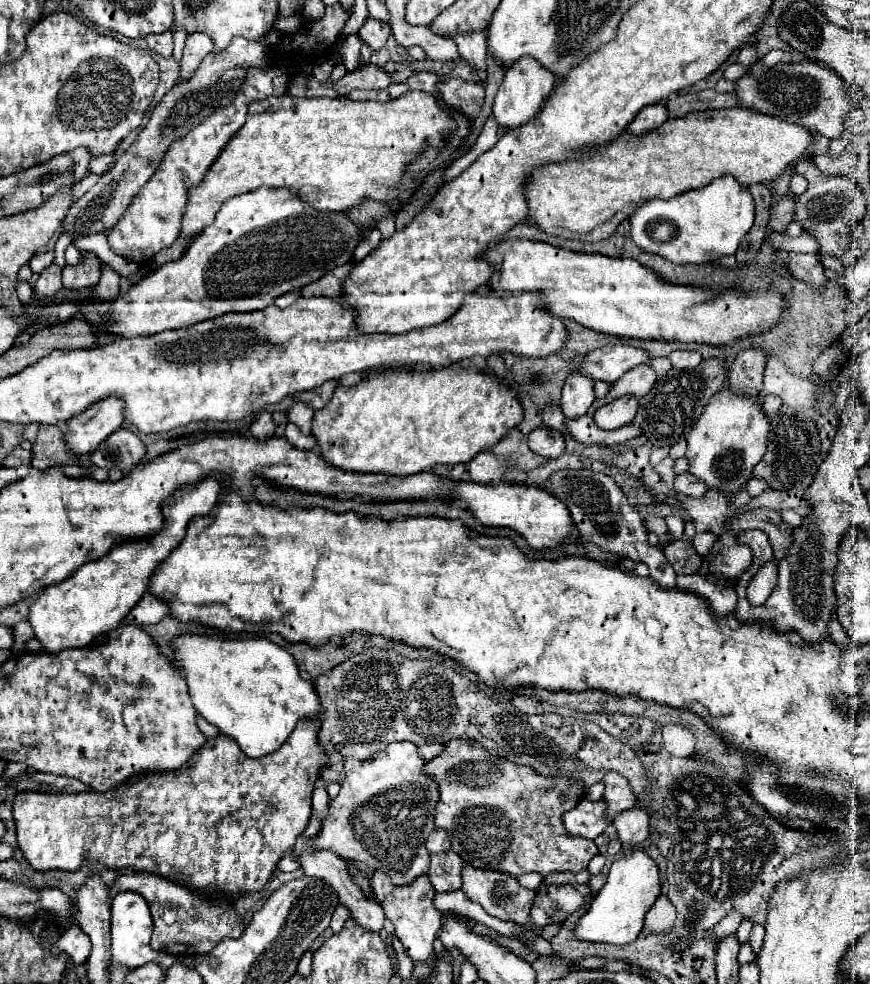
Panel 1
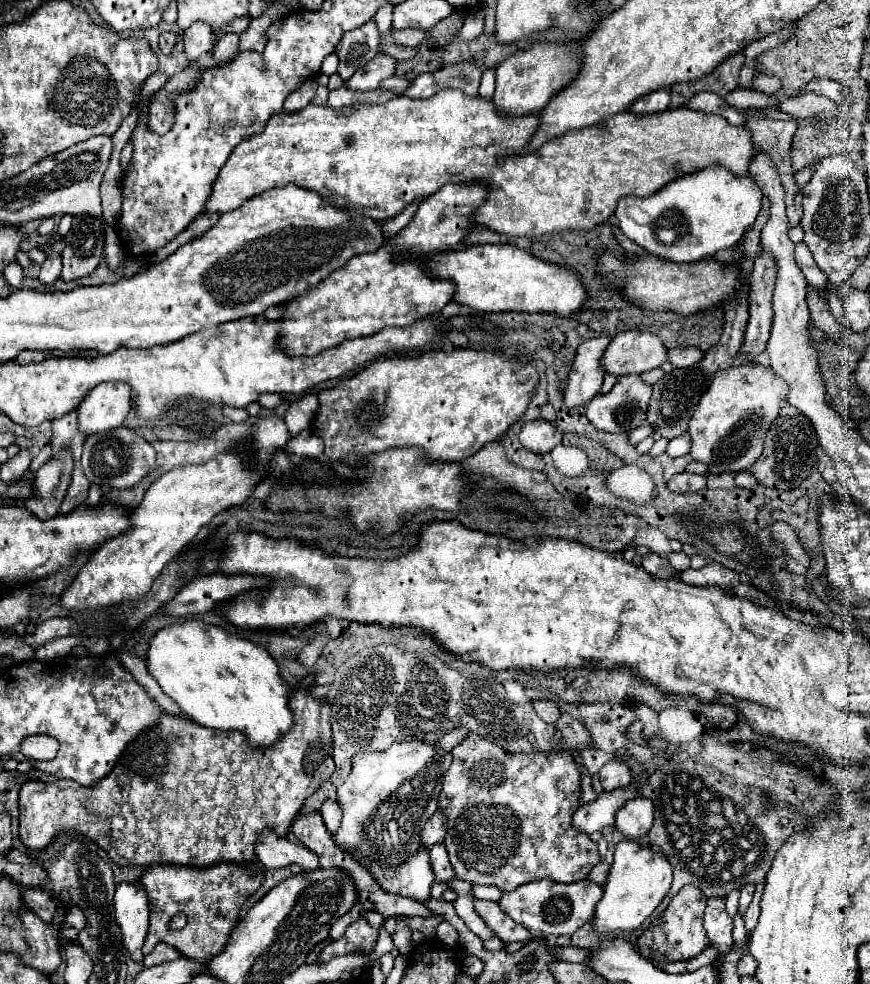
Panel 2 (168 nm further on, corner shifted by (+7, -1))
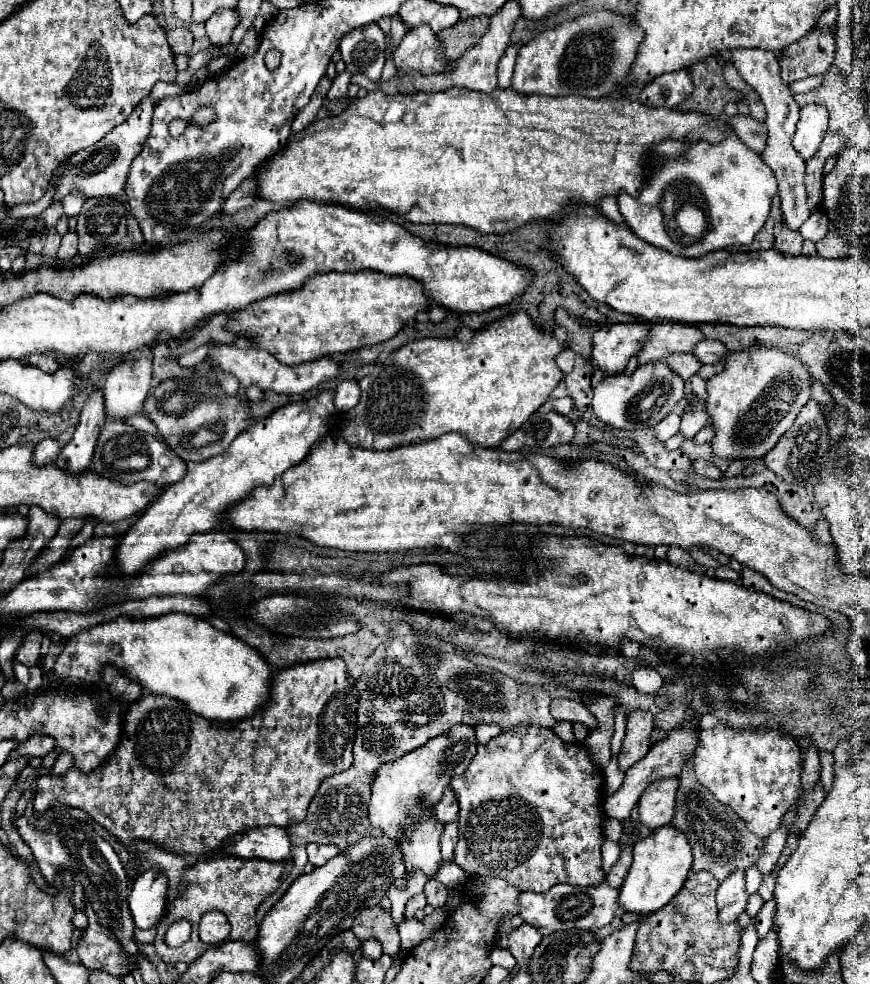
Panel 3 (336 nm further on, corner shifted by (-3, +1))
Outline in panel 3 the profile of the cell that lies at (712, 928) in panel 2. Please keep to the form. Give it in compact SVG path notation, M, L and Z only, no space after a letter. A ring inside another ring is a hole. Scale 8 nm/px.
M734 870L718 888L716 892L720 922L730 924L736 922L736 918L746 910L748 892L744 882L744 870Z

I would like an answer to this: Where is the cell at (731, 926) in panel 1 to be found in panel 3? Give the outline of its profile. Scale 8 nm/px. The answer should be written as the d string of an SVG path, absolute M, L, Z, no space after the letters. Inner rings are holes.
M756 864L750 866L750 870L746 870L746 890L748 890L748 894L758 892L758 886L760 886L762 878L764 878L764 876L762 876L762 872L758 870Z

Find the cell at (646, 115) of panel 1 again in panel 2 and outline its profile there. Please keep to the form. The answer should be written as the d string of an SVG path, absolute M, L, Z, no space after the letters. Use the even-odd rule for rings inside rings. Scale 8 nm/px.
M656 90L650 92L646 96L642 96L640 100L636 100L630 106L630 112L634 112L636 116L646 116L646 114L658 114L662 110L666 110L670 104L670 94L668 90Z

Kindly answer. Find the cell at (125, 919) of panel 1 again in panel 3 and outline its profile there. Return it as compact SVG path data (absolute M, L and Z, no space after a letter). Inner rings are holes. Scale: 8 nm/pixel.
M160 870L142 872L134 880L128 902L134 924L140 930L152 928L166 910L166 898L168 898L168 876L160 874Z

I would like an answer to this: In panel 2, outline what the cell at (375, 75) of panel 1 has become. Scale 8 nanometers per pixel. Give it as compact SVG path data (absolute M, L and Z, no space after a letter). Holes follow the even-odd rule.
M378 54L374 60L370 60L366 64L366 68L354 72L354 76L350 80L346 80L346 88L350 90L360 90L360 92L366 92L366 90L376 90L380 88L380 82L384 78L390 78L394 74L394 66L396 66L396 60L388 54Z

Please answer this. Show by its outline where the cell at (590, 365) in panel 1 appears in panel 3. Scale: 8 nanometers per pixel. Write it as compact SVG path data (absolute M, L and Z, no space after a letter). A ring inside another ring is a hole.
M668 320L658 322L638 354L638 364L666 360L674 352L692 352L700 340L704 340L704 334L696 326Z

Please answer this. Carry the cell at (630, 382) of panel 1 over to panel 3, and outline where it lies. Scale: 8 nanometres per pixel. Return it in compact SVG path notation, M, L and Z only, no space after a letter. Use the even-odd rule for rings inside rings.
M672 354L666 362L684 380L690 380L700 370L700 366L702 366L702 362L694 354Z

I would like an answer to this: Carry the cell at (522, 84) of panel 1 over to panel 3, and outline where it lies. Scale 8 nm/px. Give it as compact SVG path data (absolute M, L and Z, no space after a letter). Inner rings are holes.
M594 10L590 14L578 16L574 20L568 20L564 24L558 24L550 30L540 32L534 40L522 46L514 66L512 88L520 94L546 94L546 96L576 94L576 96L588 96L588 98L608 96L628 86L628 74L634 64L642 38L644 38L644 32L640 30L640 26L634 24L632 16L622 16L612 10Z

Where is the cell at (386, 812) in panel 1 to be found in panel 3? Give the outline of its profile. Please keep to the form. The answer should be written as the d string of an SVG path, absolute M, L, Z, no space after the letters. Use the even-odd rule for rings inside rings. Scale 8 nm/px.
M456 724L442 736L428 740L424 746L412 750L396 762L384 764L378 770L378 776L372 784L370 798L370 824L374 828L382 828L382 834L388 838L398 838L404 842L408 834L412 834L414 820L420 818L424 808L434 808L442 798L444 788L450 784L452 774L462 774L470 760L476 754L476 732L472 726Z

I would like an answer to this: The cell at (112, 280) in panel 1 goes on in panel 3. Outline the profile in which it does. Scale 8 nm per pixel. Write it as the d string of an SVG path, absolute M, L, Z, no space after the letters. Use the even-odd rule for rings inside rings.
M144 98L144 102L140 102L140 106L136 106L136 110L130 114L128 122L116 126L116 130L110 130L110 134L106 134L100 142L96 142L96 146L90 146L88 150L80 150L74 156L70 156L60 182L56 182L58 186L54 200L56 202L62 200L72 190L84 192L86 198L120 196L126 186L130 164L136 158L136 154L140 154L144 138L148 138L148 130L152 126L152 106L156 106L156 102L158 100Z

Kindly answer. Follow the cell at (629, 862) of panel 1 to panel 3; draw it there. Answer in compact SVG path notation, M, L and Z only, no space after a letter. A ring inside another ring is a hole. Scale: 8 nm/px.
M662 826L654 830L650 836L638 840L634 844L634 862L628 870L628 876L620 888L620 906L626 912L650 914L666 906L682 888L692 866L692 848L688 846L688 838L680 834L674 826Z

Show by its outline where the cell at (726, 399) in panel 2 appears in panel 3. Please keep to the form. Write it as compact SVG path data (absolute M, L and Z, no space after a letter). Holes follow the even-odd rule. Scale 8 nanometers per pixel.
M750 346L748 350L730 352L724 370L706 382L710 426L716 430L712 448L720 458L762 458L770 452L780 436L792 426L798 412L810 396L812 374L804 362L780 348Z

